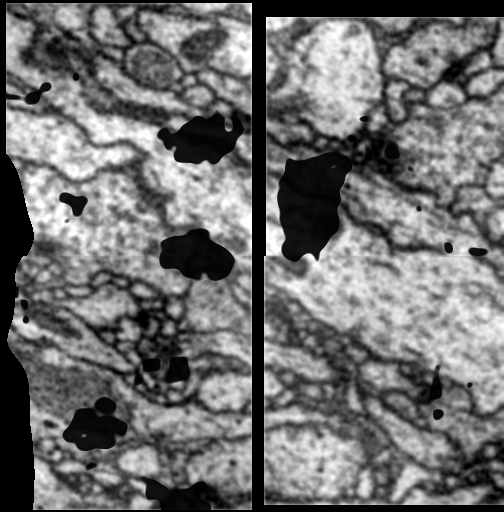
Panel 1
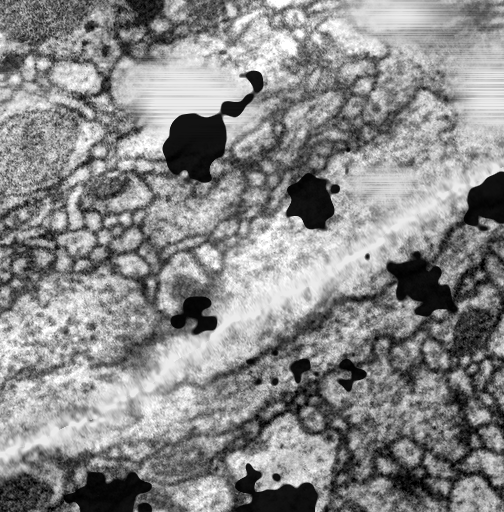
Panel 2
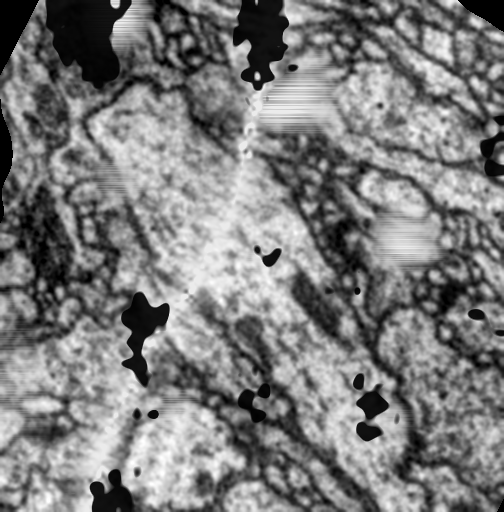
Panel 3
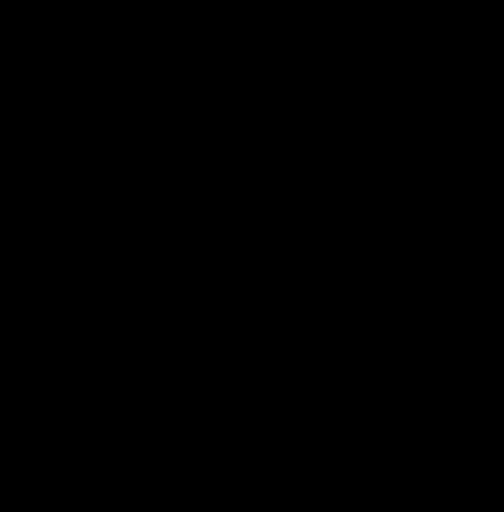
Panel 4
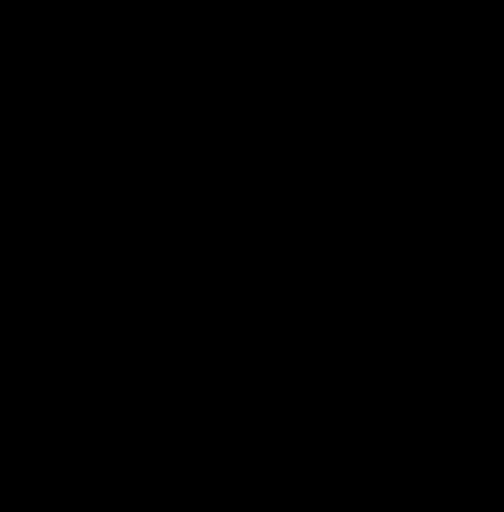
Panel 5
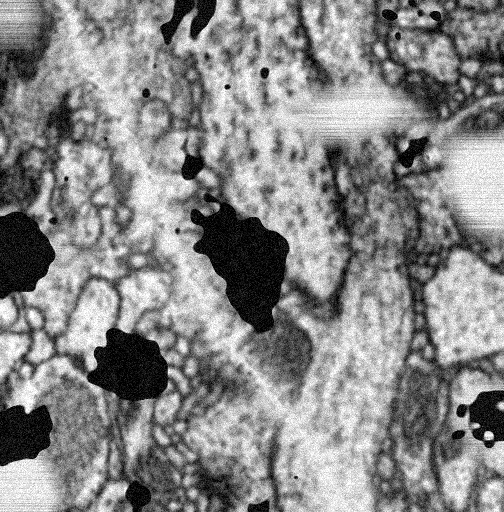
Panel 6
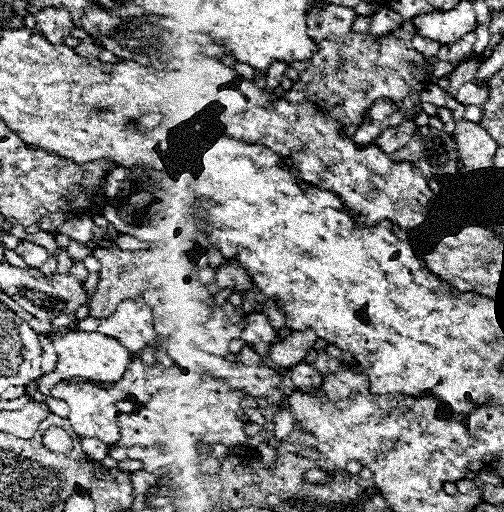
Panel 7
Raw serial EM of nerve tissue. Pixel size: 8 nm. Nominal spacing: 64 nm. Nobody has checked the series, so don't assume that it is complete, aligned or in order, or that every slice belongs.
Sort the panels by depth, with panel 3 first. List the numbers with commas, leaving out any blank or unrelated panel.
3, 1, 2, 7, 6

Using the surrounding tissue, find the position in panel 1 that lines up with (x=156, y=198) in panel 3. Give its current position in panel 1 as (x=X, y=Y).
(x=467, y=297)

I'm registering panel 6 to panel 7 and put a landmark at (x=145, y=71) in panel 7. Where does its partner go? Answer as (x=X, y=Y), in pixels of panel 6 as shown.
(x=390, y=400)

